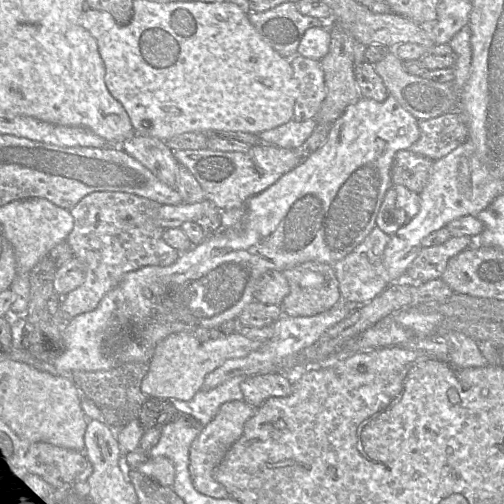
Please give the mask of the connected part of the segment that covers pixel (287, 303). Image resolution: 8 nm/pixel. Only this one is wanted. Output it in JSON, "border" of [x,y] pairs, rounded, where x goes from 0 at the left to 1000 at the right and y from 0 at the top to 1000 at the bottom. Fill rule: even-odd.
{"border":[[[611,518],[560,542],[573,563],[573,581],[558,601],[565,627],[623,627],[659,613],[679,593],[665,538],[649,522]]]}

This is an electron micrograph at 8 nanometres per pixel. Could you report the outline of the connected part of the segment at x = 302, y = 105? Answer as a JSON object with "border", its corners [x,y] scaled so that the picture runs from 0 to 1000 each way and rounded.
{"border":[[[593,107],[573,117],[591,161],[593,187],[583,206],[581,236],[591,242],[625,234],[647,190],[637,125]]]}

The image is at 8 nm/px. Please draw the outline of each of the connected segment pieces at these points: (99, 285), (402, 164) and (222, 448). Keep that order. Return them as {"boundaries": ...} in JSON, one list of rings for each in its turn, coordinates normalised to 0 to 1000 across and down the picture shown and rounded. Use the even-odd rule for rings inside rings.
{"boundaries":[[[[192,379],[167,389],[145,413],[137,415],[147,437],[147,450],[131,478],[147,508],[167,528],[167,558],[151,573],[119,589],[119,629],[137,637],[149,627],[190,611],[198,595],[254,542],[286,528],[329,530],[351,518],[359,502],[337,490],[323,474],[327,454],[310,444],[312,423],[319,405],[236,379]]],[[[815,298],[788,302],[776,331],[780,367],[798,367],[833,383],[849,359],[861,321]]],[[[484,794],[446,798],[423,831],[389,865],[375,893],[375,938],[383,964],[393,976],[431,990],[458,988],[446,966],[425,950],[425,935],[456,887],[476,869],[488,835],[506,813],[506,808]]]]}

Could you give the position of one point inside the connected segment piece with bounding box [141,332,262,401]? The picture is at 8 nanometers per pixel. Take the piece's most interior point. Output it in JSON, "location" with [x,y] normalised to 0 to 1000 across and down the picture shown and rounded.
{"location":[357,718]}

